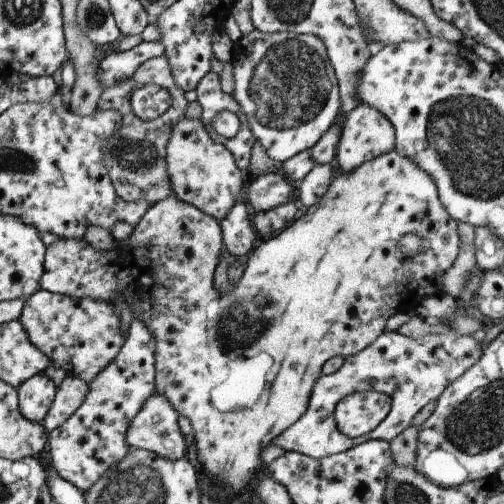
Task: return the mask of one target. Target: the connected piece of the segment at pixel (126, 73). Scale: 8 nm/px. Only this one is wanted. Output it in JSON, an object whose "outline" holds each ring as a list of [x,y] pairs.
{"outline":[[[142,41],[130,50],[101,55],[98,80],[104,89],[116,86],[119,81],[132,78],[143,62],[164,55],[164,51],[164,44],[160,41]]]}

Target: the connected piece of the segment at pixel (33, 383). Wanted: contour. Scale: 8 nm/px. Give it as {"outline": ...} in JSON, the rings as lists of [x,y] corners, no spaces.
{"outline":[[[36,374],[17,388],[20,414],[30,422],[41,423],[54,400],[57,386],[44,374]]]}

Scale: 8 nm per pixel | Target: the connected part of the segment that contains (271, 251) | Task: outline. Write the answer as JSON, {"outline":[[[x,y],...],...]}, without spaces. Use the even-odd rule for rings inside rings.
{"outline":[[[392,150],[392,152],[381,154],[370,162],[364,162],[362,166],[358,166],[356,170],[352,170],[348,174],[341,172],[338,176],[334,176],[330,188],[315,207],[301,210],[294,222],[282,232],[269,239],[260,240],[249,254],[249,261],[246,263],[246,270],[242,274],[240,282],[234,288],[230,288],[230,292],[226,292],[226,294],[220,294],[216,290],[214,282],[216,266],[220,262],[222,243],[222,229],[219,221],[170,194],[160,202],[149,205],[140,222],[135,225],[132,236],[126,242],[115,240],[114,248],[110,252],[94,250],[94,246],[90,246],[85,239],[66,240],[66,238],[60,238],[60,240],[52,242],[50,246],[46,247],[45,261],[43,262],[44,274],[41,276],[40,288],[54,294],[64,294],[64,296],[89,297],[92,300],[102,300],[102,302],[110,301],[110,304],[115,306],[116,300],[120,300],[120,276],[118,276],[120,270],[124,270],[130,276],[126,282],[126,288],[122,288],[122,300],[132,304],[132,314],[138,316],[146,324],[146,328],[150,328],[150,334],[156,340],[156,348],[154,348],[156,350],[156,364],[154,364],[156,366],[156,392],[166,396],[168,402],[172,404],[172,408],[190,420],[194,429],[198,458],[204,464],[204,468],[216,480],[220,480],[218,485],[233,492],[236,490],[236,494],[240,494],[238,490],[251,488],[249,486],[250,481],[265,472],[265,463],[260,458],[260,450],[270,446],[272,444],[270,440],[278,438],[284,430],[294,426],[294,422],[304,416],[314,383],[321,377],[322,367],[329,358],[352,356],[364,350],[386,331],[386,324],[392,315],[400,312],[415,312],[424,299],[440,296],[445,292],[444,286],[442,286],[442,276],[454,264],[454,260],[458,256],[460,239],[458,223],[448,214],[440,202],[434,180],[424,170],[420,170],[410,158]],[[406,234],[418,236],[420,246],[418,246],[416,254],[406,256],[406,260],[404,260],[402,256],[398,256],[398,248],[400,248],[400,240]]]}

